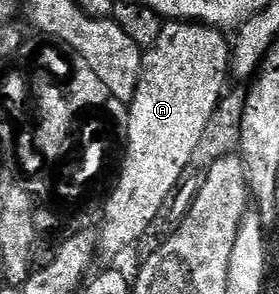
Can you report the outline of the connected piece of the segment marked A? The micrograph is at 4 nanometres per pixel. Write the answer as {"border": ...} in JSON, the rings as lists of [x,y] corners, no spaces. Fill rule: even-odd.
{"border":[[[171,20],[164,25],[161,36],[157,36],[154,44],[144,53],[143,71],[137,84],[137,92],[129,104],[128,110],[131,111],[127,114],[127,151],[123,154],[123,167],[119,170],[119,179],[115,182],[115,191],[112,192],[111,199],[107,202],[107,211],[103,214],[103,231],[98,231],[97,234],[97,246],[102,253],[104,250],[107,254],[119,254],[126,246],[134,247],[138,243],[139,237],[145,232],[145,228],[149,228],[149,224],[153,224],[153,216],[157,216],[157,212],[161,212],[164,202],[175,193],[179,182],[183,179],[183,173],[191,164],[191,157],[193,156],[194,150],[197,149],[198,142],[201,141],[201,135],[205,133],[205,128],[217,108],[219,99],[225,93],[225,87],[223,85],[229,82],[231,46],[229,45],[229,38],[226,38],[223,34],[226,33],[222,29],[208,24],[200,24],[186,20]]]}

